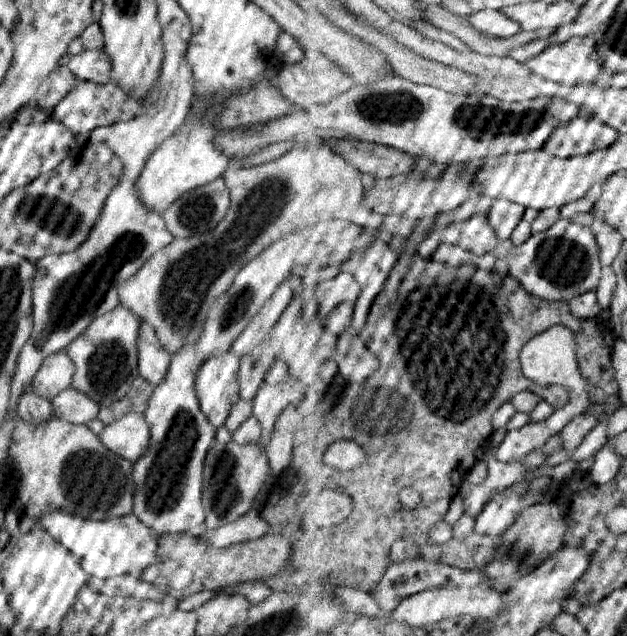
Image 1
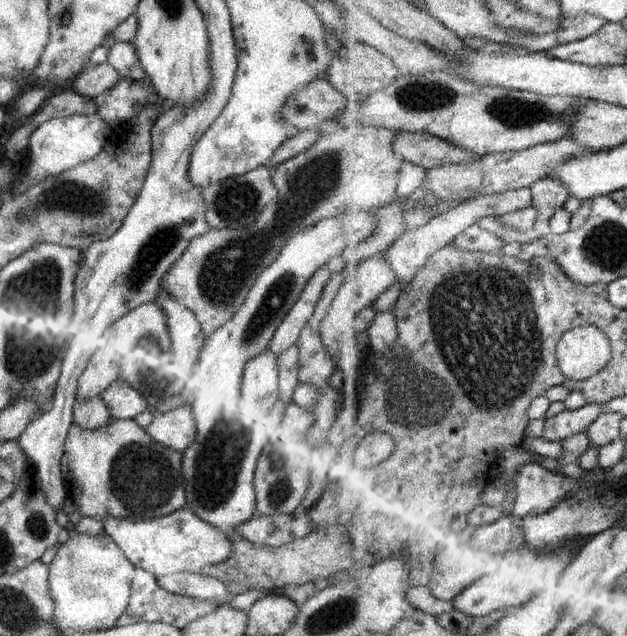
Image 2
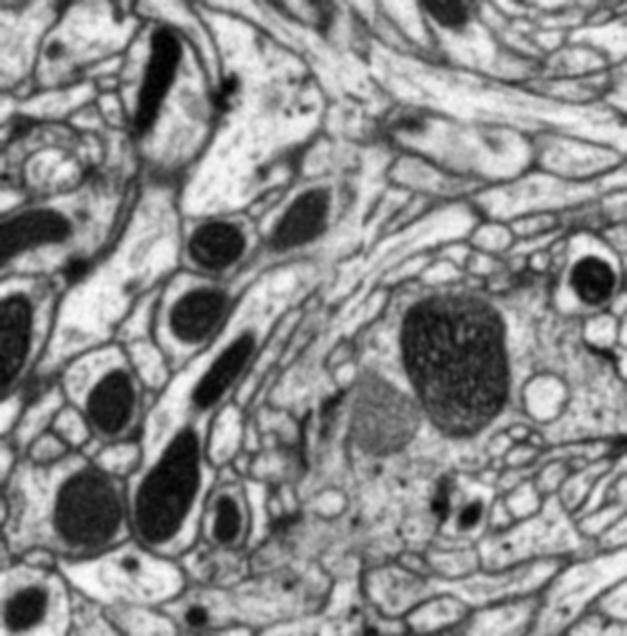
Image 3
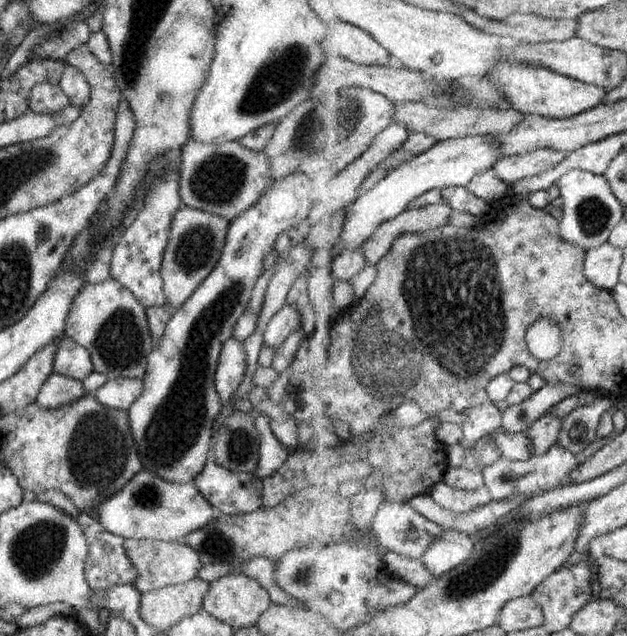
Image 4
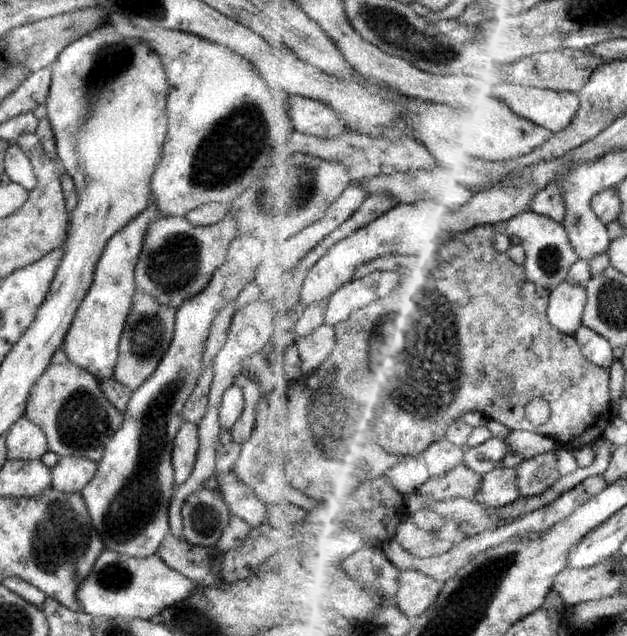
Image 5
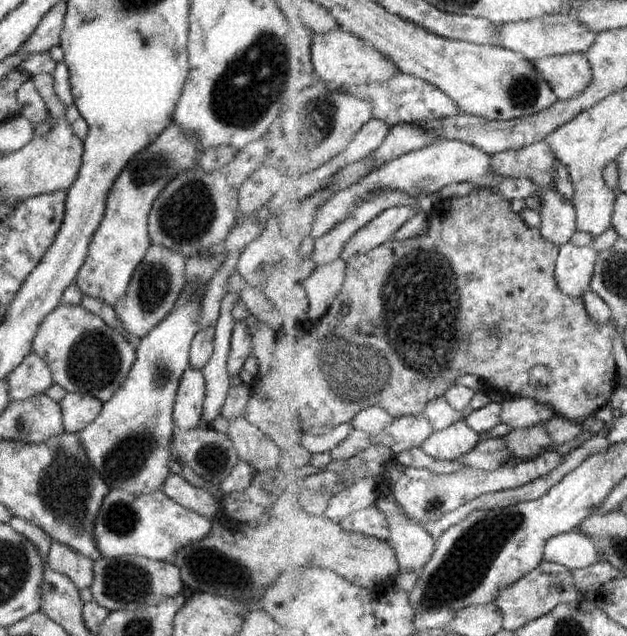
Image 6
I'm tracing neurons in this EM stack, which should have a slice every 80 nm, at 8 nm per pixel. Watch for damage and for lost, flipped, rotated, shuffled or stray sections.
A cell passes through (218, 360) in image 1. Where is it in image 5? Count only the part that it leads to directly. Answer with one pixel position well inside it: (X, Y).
(185, 446)

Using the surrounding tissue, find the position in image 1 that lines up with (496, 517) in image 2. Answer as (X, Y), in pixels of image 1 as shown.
(458, 525)

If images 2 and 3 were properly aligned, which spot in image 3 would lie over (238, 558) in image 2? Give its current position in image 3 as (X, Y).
(178, 595)

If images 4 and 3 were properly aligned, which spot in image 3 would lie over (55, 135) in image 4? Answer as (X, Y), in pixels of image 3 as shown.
(59, 198)

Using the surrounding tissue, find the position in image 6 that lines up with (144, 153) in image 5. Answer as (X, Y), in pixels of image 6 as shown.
(159, 94)

